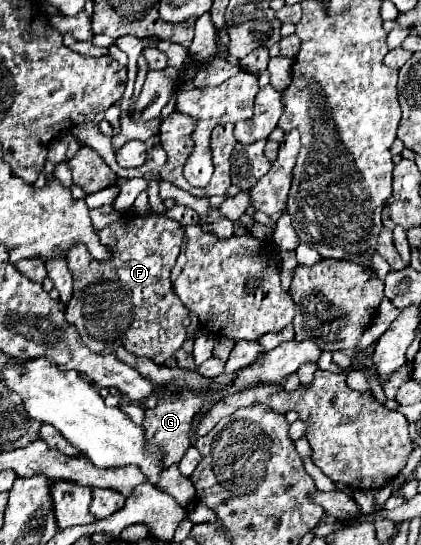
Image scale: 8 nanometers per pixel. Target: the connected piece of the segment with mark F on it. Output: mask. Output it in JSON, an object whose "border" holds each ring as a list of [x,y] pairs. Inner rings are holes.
{"border":[[[122,213],[116,223],[98,231],[98,235],[102,243],[112,249],[110,261],[94,261],[88,249],[82,245],[74,245],[66,257],[74,277],[74,295],[66,305],[66,321],[76,325],[82,341],[96,353],[114,353],[116,347],[122,345],[132,355],[150,357],[154,363],[162,365],[176,353],[176,349],[182,347],[186,339],[186,329],[182,321],[190,313],[186,305],[180,303],[170,283],[170,271],[182,247],[182,225],[164,215],[152,215],[142,219]]]}

